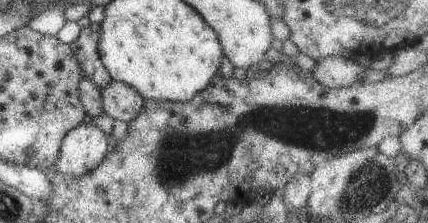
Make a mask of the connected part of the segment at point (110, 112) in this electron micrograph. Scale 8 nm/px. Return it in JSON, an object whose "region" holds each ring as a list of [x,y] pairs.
{"region":[[[112,81],[101,93],[103,110],[109,122],[119,120],[129,123],[142,111],[145,100],[125,83]]]}

